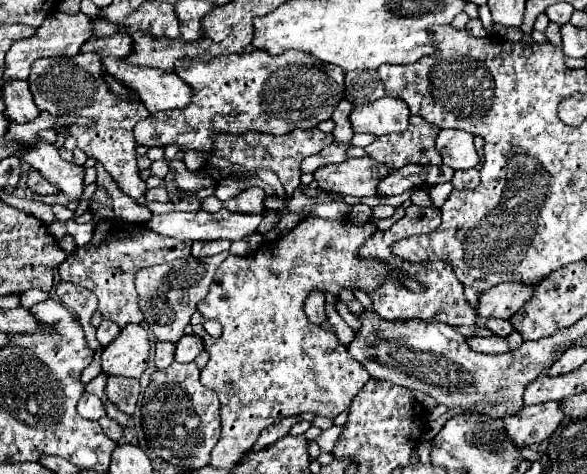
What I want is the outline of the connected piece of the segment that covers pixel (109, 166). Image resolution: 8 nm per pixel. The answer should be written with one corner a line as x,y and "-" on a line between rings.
77,54
73,58
39,58
29,76
31,94
39,110
51,112
55,116
71,114
71,116
87,116
93,118
95,124
91,128
71,126
69,134
77,138
77,148
81,148
87,156
95,158
103,164
103,168
113,176
117,186
123,194
139,200
145,196
147,184
139,176
137,168
137,152
135,152
135,138
133,128
137,122
149,116
143,102
129,102
125,98
117,98
113,92
107,90
107,84
101,76
101,58
99,54

